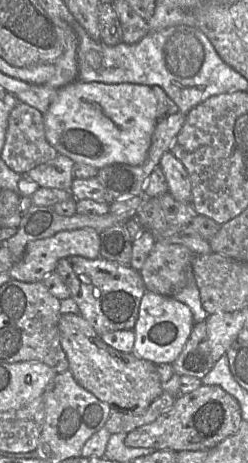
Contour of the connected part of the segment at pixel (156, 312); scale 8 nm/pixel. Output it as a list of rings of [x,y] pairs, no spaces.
[[[146,292],[140,302],[133,328],[135,341],[132,354],[153,364],[172,364],[180,355],[194,326],[190,308],[173,297]]]

